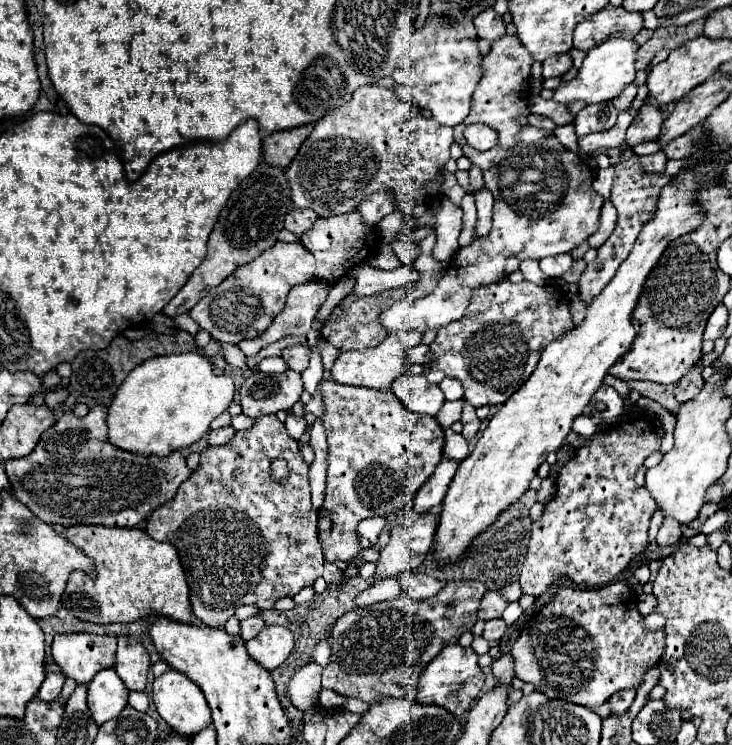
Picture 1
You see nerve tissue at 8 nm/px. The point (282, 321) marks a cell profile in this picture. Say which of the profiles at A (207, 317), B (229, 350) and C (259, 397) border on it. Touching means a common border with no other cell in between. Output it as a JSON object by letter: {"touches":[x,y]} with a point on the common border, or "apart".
{"A":{"touches":[279,312]},"B":{"touches":[241,351]},"C":"apart"}

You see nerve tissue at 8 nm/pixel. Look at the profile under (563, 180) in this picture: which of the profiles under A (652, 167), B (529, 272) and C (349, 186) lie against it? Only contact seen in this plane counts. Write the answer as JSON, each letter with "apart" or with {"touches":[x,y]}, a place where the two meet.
{"A":"apart","B":{"touches":[530,258]},"C":{"touches":[452,134]}}

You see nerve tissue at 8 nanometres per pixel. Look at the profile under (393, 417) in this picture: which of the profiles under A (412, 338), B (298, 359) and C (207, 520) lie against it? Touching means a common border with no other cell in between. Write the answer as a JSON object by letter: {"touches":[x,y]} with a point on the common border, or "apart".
{"A":"apart","B":"apart","C":{"touches":[318,536]}}

